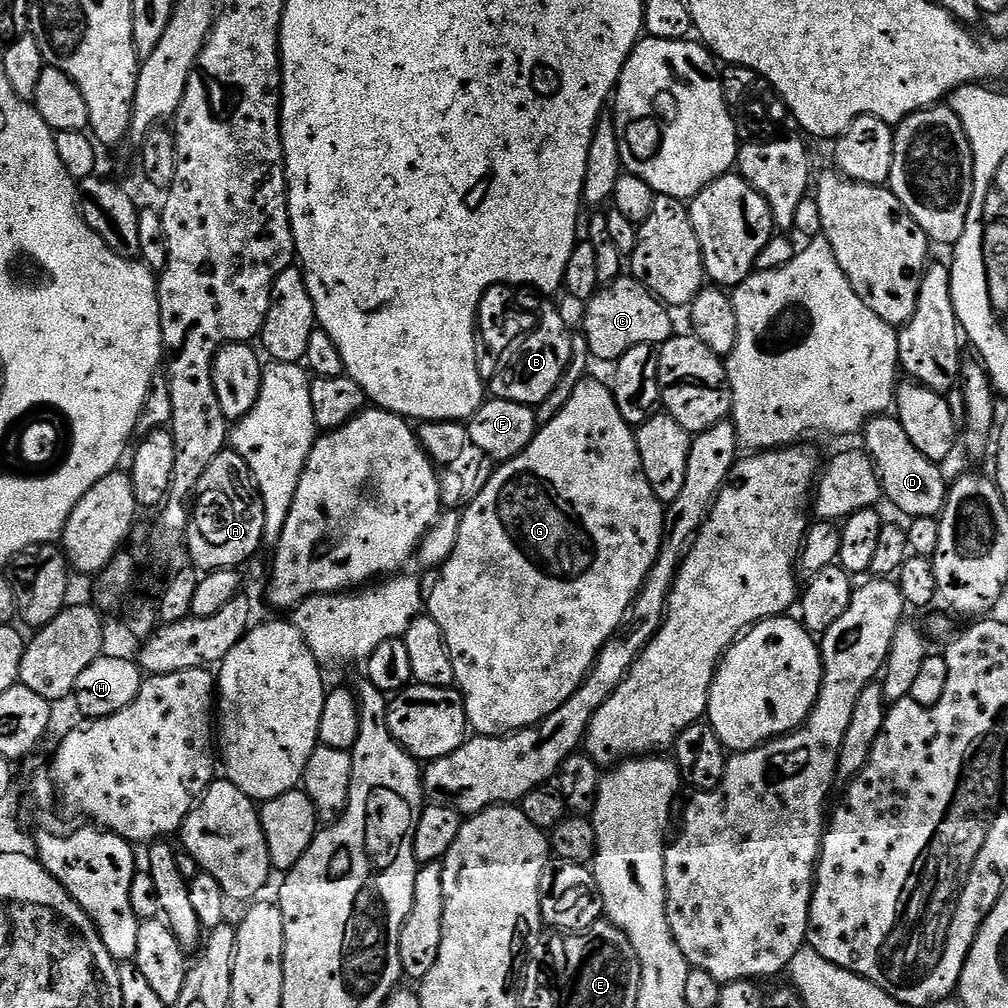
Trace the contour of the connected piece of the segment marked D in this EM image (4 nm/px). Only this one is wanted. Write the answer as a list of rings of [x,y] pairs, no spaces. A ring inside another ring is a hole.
[[[895,415],[876,416],[864,425],[862,433],[863,451],[874,462],[876,473],[880,475],[880,487],[886,500],[889,500],[900,512],[905,512],[908,518],[918,516],[939,517],[948,497],[949,481],[944,481],[940,473],[941,465],[935,460],[926,458],[914,442],[906,434],[902,422]]]

